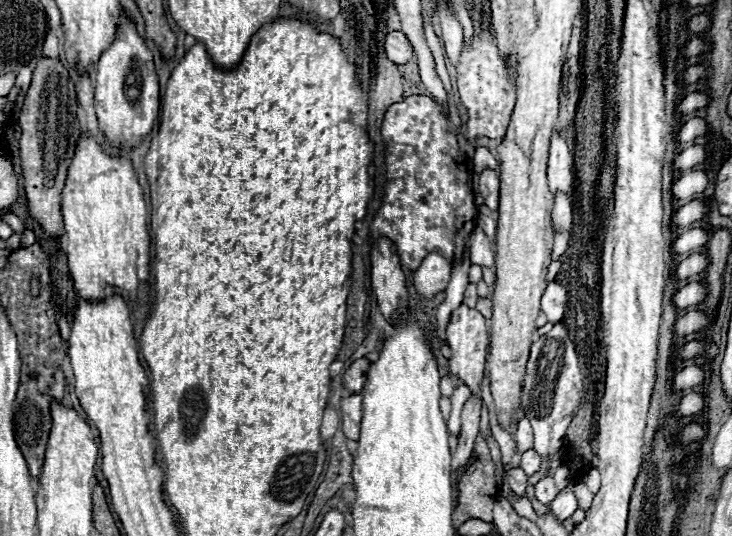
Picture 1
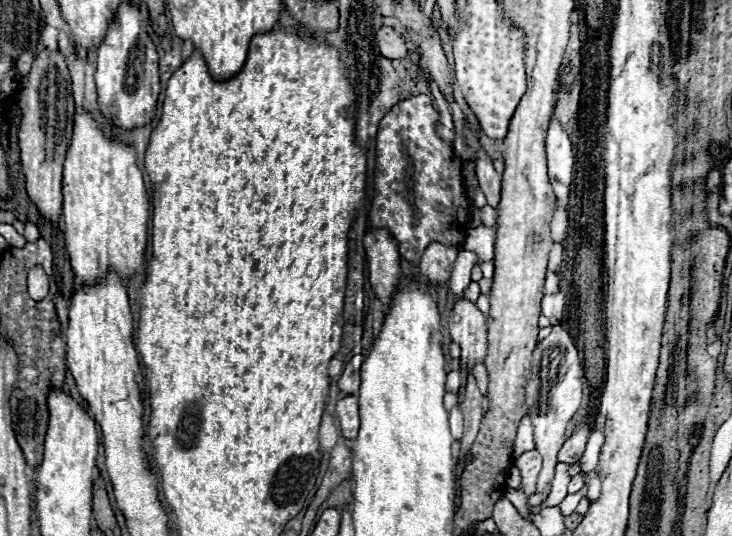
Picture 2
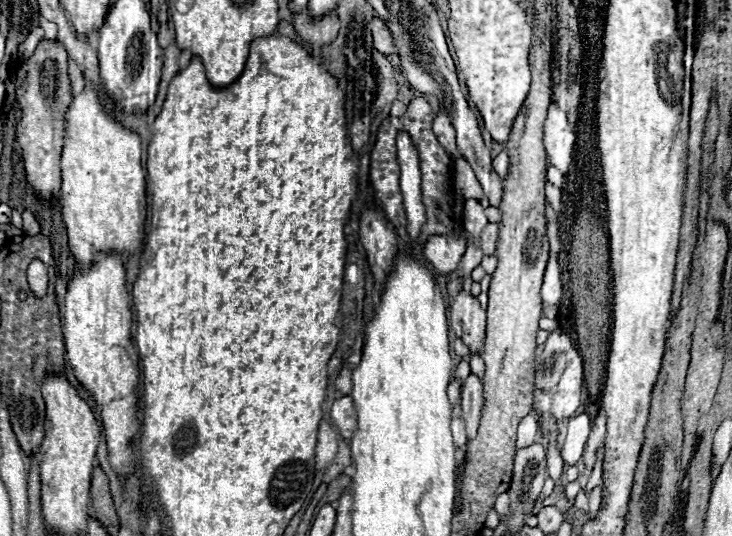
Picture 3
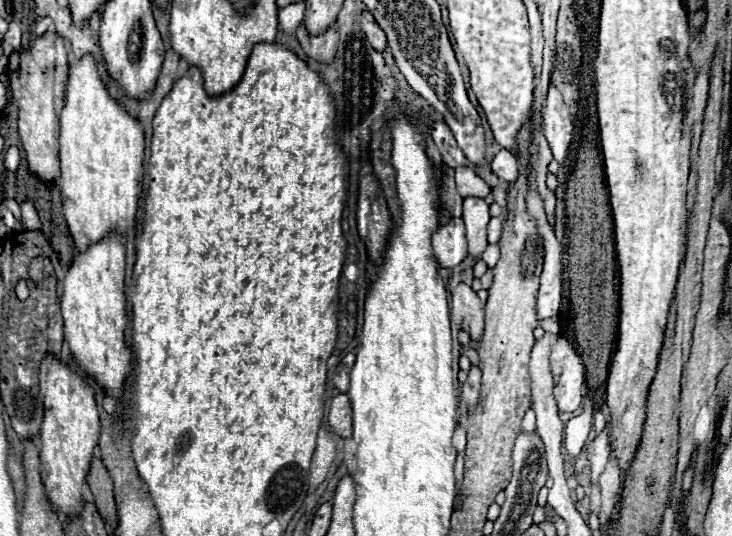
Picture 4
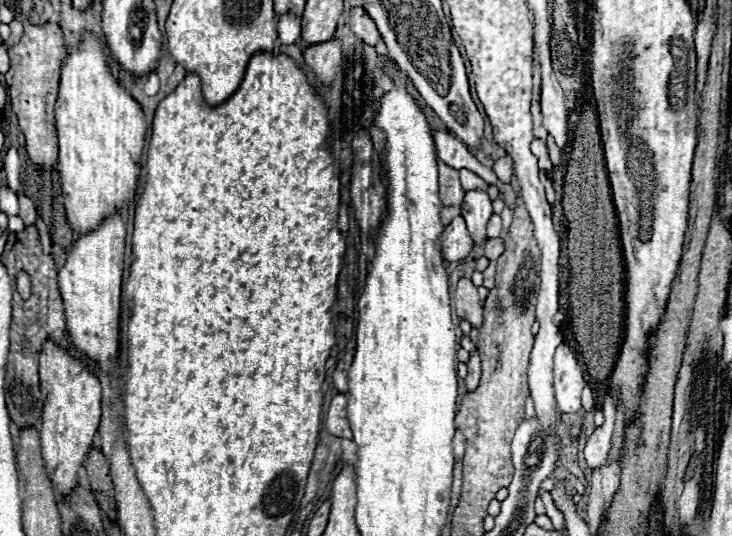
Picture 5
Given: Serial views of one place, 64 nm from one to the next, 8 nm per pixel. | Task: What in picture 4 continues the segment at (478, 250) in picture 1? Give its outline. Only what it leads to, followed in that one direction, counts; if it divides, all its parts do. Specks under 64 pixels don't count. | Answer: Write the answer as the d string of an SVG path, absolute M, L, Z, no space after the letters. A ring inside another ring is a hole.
M490 218L488 224L488 242L498 242L502 234L502 220L500 218Z

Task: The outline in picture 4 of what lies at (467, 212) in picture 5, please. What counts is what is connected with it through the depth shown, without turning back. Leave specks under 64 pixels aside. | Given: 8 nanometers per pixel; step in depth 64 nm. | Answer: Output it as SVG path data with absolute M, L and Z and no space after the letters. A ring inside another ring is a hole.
M466 196L464 198L464 212L462 218L466 222L466 238L468 238L468 254L480 256L486 250L486 226L490 220L488 204L484 198Z

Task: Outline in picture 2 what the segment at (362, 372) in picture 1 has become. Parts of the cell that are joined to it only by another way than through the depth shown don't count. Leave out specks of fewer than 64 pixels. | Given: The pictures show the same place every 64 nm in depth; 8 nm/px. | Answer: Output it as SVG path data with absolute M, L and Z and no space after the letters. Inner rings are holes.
M356 354L356 356L352 356L352 360L344 366L344 372L342 372L340 380L338 380L338 388L340 388L344 394L354 394L354 392L358 390L358 386L360 386L360 382L358 382L358 370L360 370L362 362L364 362L364 356L362 356L362 354Z

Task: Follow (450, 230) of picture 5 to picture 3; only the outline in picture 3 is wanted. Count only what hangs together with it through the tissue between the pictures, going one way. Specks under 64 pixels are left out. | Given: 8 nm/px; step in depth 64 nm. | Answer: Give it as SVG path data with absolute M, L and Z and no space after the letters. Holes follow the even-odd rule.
M452 230L448 234L430 236L424 246L424 258L430 262L436 274L448 274L456 270L462 254L466 252L466 232Z

